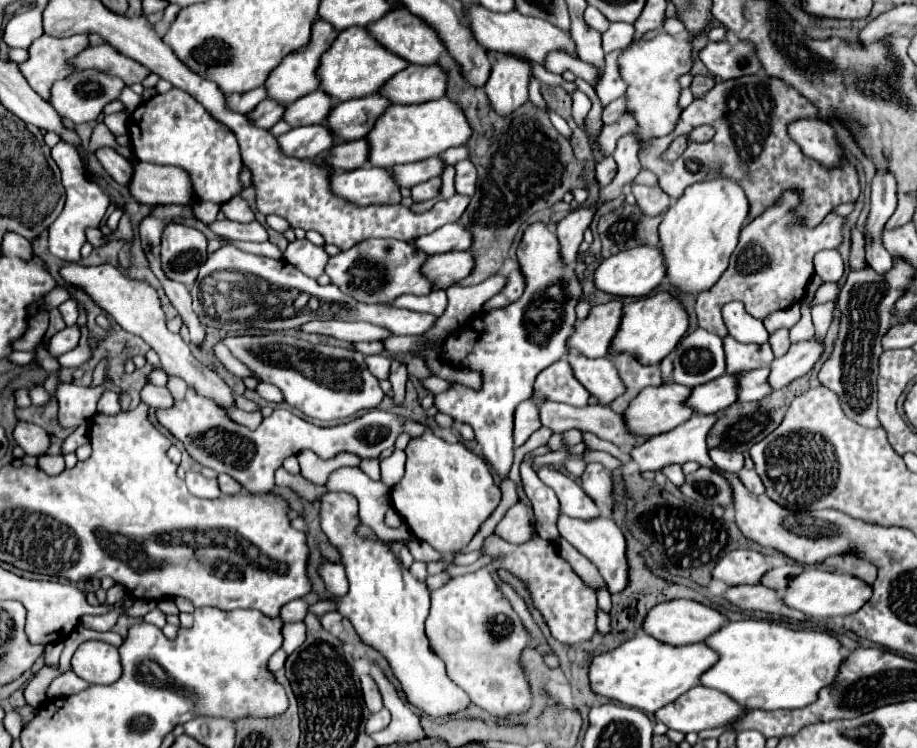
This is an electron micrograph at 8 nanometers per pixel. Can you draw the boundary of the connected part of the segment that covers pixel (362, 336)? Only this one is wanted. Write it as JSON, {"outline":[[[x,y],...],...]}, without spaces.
{"outline":[[[316,320],[316,322],[308,322],[302,326],[304,332],[316,332],[316,334],[328,334],[346,342],[370,342],[370,340],[378,340],[384,342],[386,338],[392,336],[392,332],[384,326],[376,326],[376,324],[368,324],[368,322],[342,322],[342,320]]]}

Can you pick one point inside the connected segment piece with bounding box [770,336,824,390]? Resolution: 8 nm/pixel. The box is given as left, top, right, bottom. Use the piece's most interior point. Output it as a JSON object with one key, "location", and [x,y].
{"location":[802,356]}

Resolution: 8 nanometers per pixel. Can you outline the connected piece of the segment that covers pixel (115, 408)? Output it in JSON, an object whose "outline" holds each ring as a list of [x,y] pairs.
{"outline":[[[111,390],[105,391],[102,398],[98,401],[97,412],[114,415],[120,410],[121,408],[118,402],[118,395]]]}

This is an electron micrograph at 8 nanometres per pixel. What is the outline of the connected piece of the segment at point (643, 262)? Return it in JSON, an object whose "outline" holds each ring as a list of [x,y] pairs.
{"outline":[[[642,244],[626,252],[618,252],[602,260],[602,264],[596,268],[596,288],[614,296],[634,296],[634,298],[648,296],[664,278],[666,278],[664,256],[660,248],[648,244]]]}

